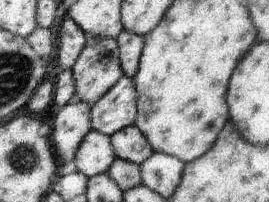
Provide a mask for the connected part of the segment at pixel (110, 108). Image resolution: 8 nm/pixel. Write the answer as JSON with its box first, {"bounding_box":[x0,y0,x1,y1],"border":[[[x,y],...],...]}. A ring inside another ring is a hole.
{"bounding_box":[92,76,138,136],"border":[[[123,76],[97,104],[92,106],[92,127],[112,136],[132,126],[138,117],[138,89],[134,78]]]}

